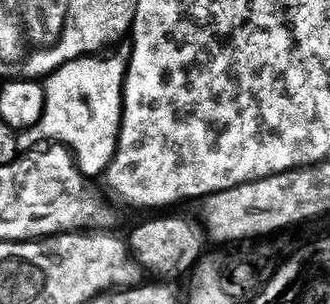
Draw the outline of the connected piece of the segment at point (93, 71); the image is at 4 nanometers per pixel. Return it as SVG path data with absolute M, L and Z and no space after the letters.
M126 50L118 51L102 57L75 59L52 71L45 79L47 100L43 106L41 131L48 135L48 140L62 143L75 156L79 170L88 177L102 176L119 148L119 126L123 124L123 83L127 80L129 55Z

